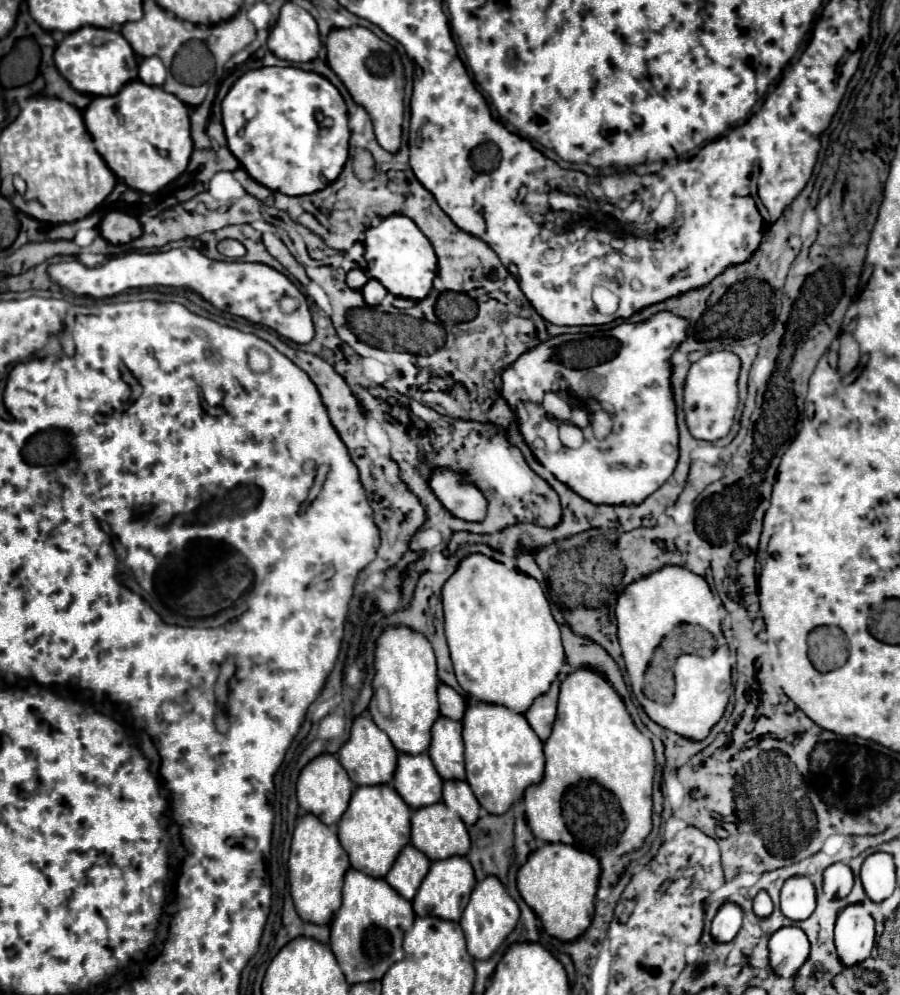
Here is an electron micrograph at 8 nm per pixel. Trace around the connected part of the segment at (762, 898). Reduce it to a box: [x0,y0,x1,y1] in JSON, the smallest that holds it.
[753,890,773,918]

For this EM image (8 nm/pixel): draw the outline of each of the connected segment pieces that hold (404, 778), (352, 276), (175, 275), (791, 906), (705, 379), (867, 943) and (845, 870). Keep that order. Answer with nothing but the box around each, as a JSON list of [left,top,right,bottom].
[[393,752,443,808],[347,268,367,290],[47,248,313,344],[781,876,817,922],[683,352,741,442],[835,902,875,964],[823,862,853,898]]

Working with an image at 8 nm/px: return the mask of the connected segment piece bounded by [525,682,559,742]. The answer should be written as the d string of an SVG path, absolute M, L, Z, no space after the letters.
M553 682L551 688L539 698L535 698L531 708L525 712L527 722L531 724L531 728L543 742L551 734L551 726L553 726L555 710L557 710L557 694L559 694L559 682Z

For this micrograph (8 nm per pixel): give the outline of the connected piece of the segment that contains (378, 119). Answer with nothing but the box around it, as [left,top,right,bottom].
[325,26,403,152]

